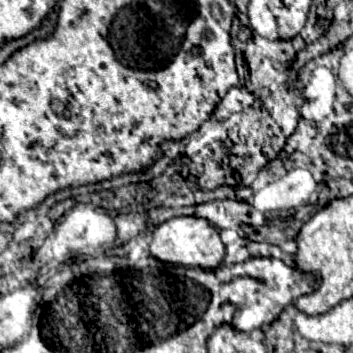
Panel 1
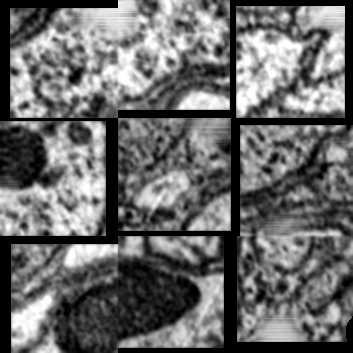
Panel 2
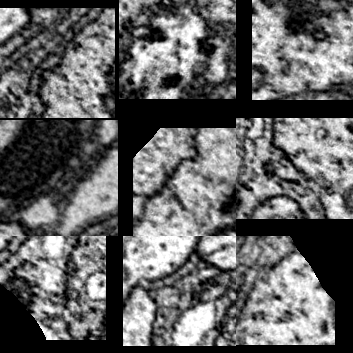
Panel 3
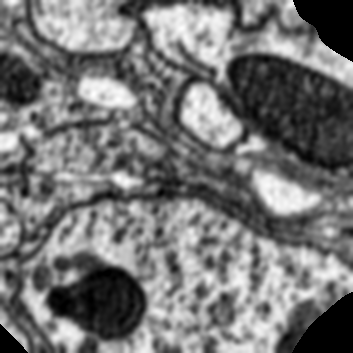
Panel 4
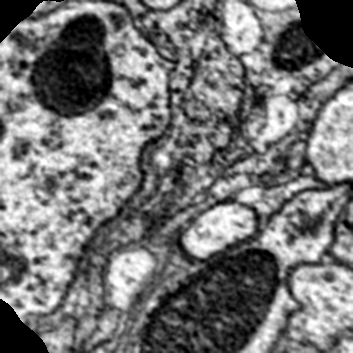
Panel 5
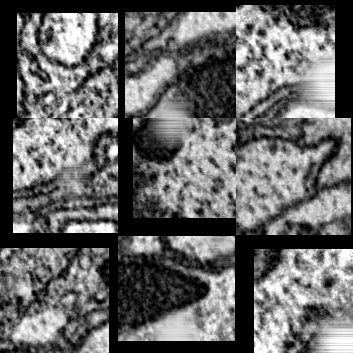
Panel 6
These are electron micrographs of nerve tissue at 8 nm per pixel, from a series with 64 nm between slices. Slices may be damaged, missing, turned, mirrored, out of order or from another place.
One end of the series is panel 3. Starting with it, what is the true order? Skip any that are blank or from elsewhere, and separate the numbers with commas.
3, 6, 2, 4, 1, 5

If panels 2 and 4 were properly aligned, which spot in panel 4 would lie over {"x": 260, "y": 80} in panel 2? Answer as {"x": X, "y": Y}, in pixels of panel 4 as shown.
{"x": 195, "y": 17}

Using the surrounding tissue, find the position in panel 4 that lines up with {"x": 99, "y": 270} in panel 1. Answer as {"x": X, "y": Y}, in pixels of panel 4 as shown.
{"x": 296, "y": 157}

